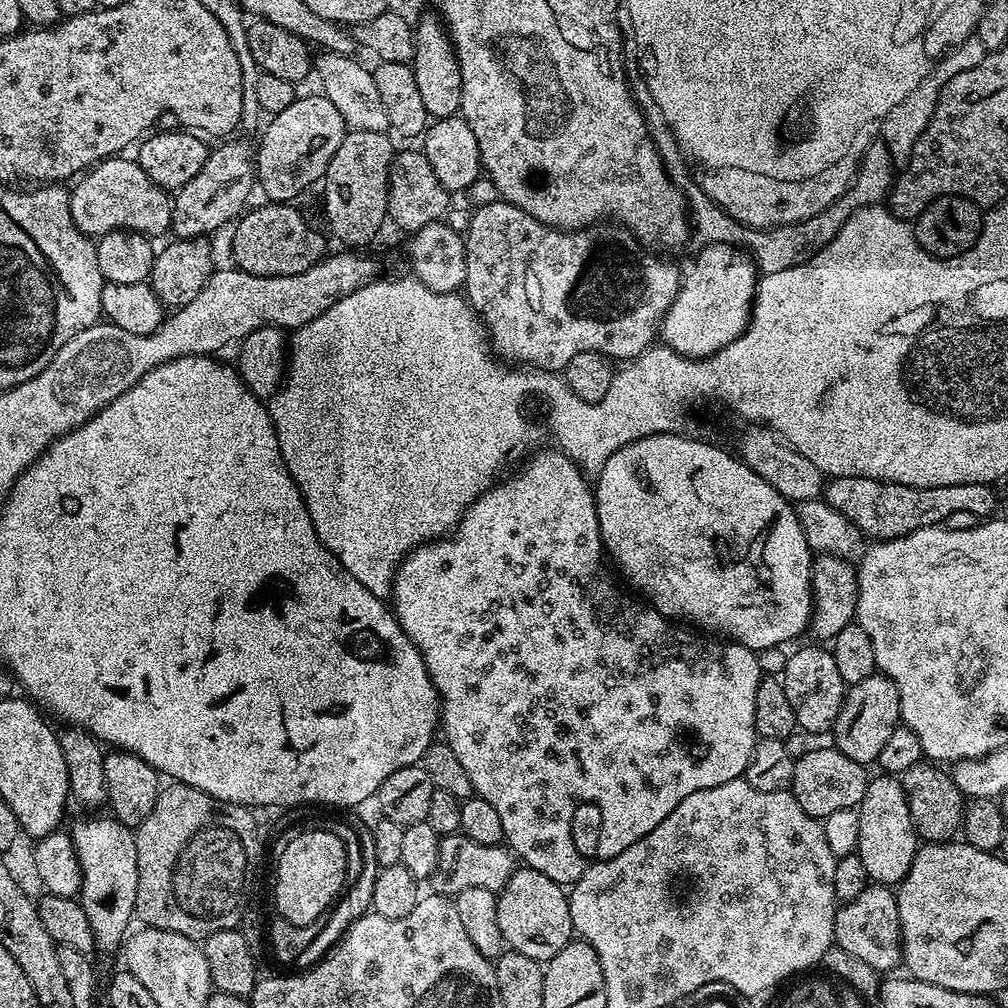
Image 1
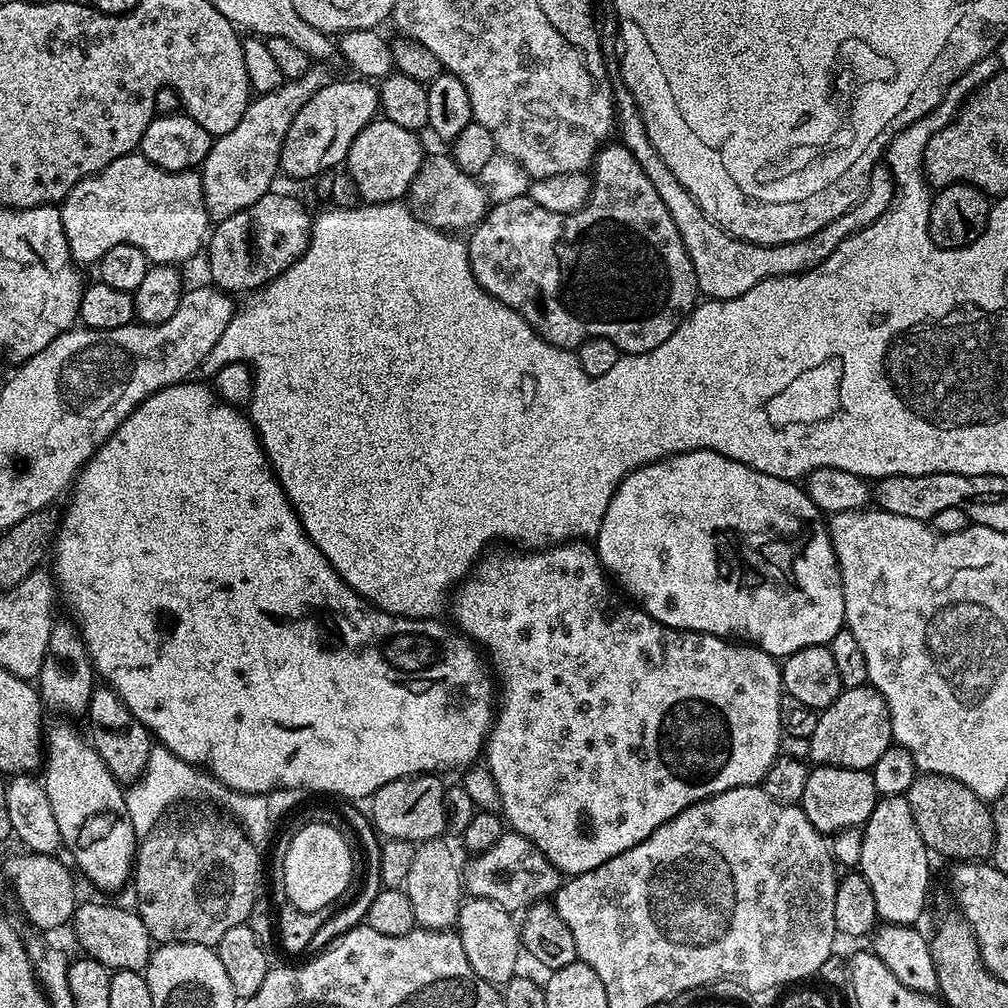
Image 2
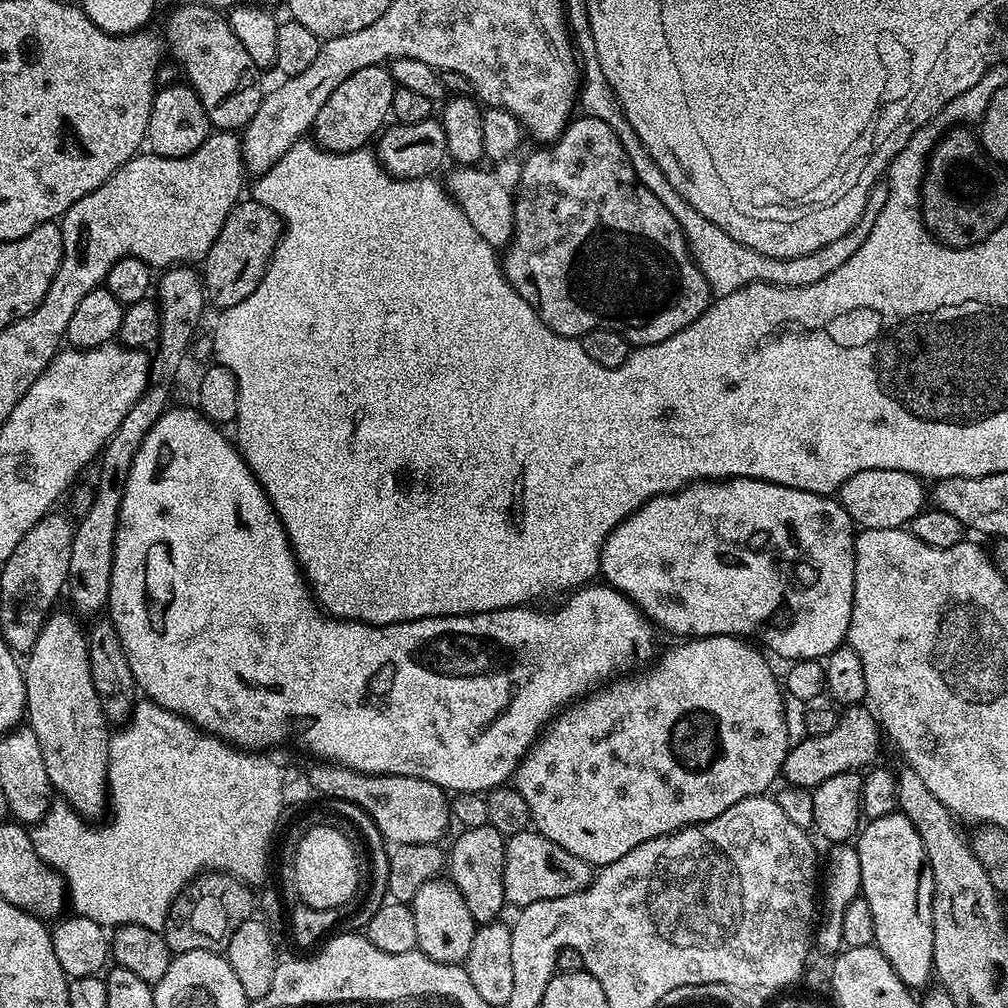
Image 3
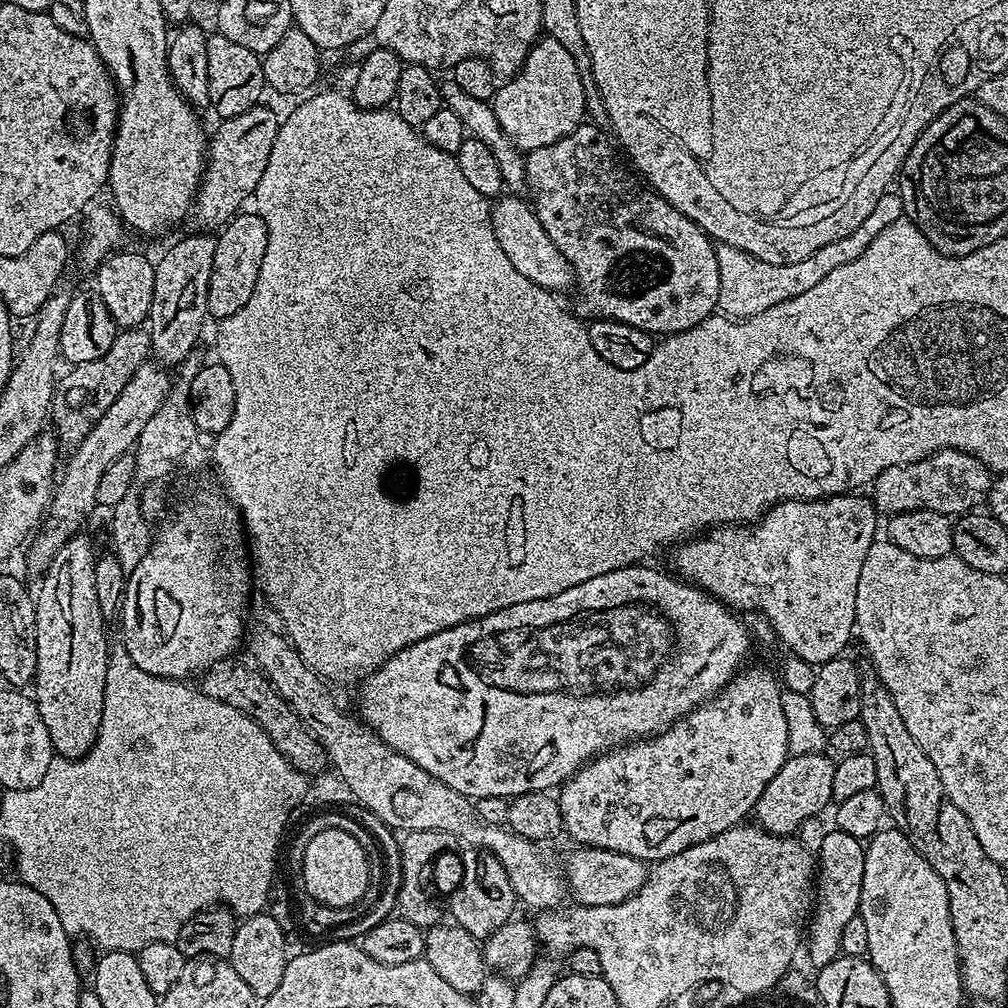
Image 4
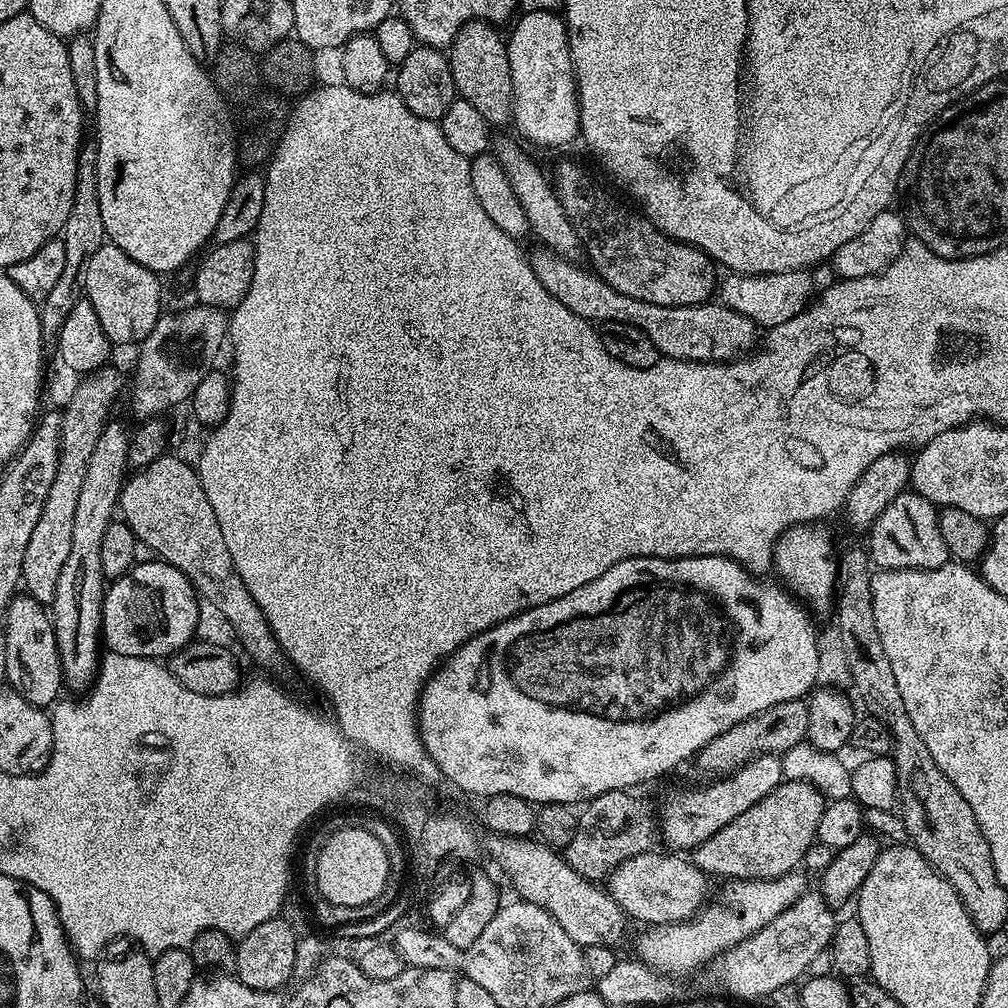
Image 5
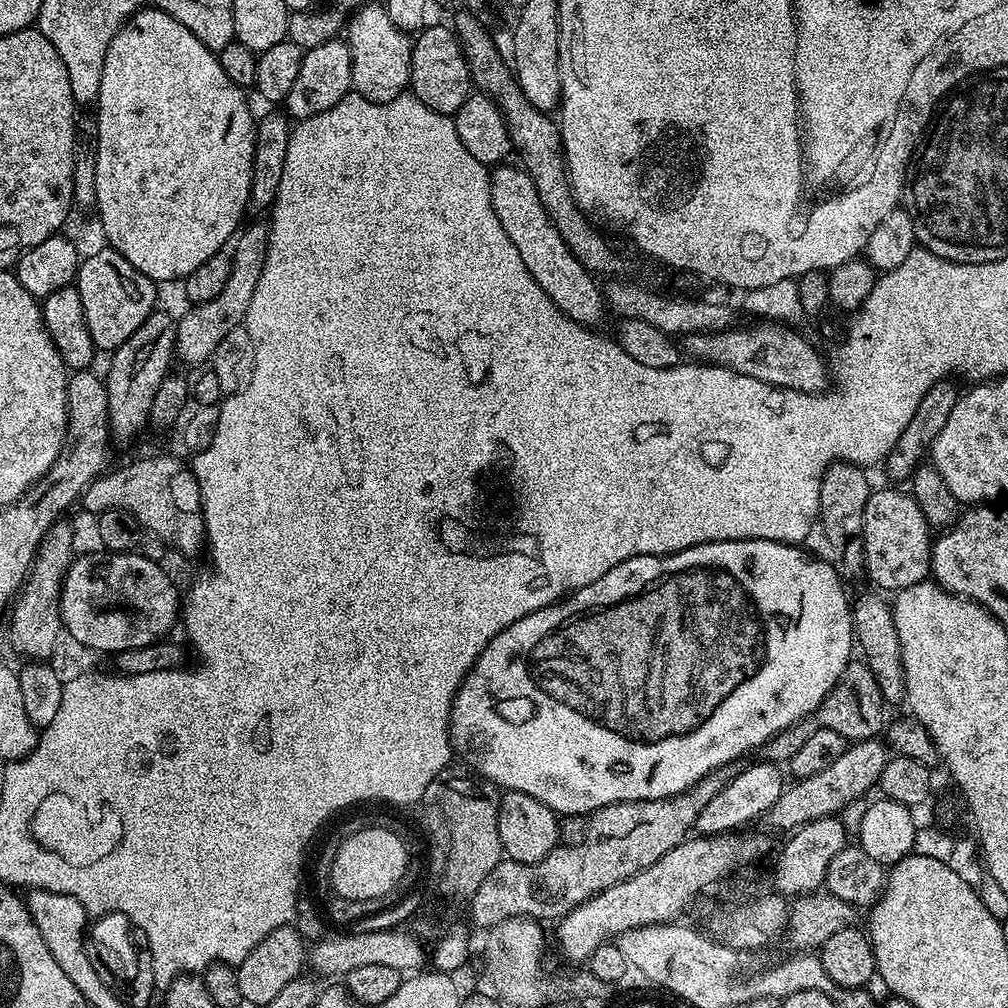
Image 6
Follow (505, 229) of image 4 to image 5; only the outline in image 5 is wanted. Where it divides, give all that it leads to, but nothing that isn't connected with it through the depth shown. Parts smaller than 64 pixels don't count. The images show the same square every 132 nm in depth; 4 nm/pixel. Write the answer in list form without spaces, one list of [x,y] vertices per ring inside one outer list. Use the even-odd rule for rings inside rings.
[[[543,246],[537,249],[530,256],[534,274],[538,282],[542,282],[554,298],[558,298],[561,308],[570,310],[584,322],[626,322],[630,326],[638,326],[642,334],[654,342],[661,357],[686,360],[690,364],[723,364],[735,361],[757,347],[757,324],[746,318],[746,314],[730,310],[723,302],[690,306],[658,306],[654,302],[642,302],[614,290],[587,267],[584,269],[580,264],[572,264]]]

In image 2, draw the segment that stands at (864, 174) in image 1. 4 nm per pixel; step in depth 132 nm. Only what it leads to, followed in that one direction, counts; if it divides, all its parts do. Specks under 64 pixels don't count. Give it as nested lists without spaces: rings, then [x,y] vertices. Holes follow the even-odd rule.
[[[622,82],[612,85],[612,93],[616,99],[616,128],[618,129],[619,143],[634,154],[638,166],[642,166],[642,174],[650,178],[654,191],[662,203],[666,205],[666,211],[670,218],[674,218],[674,226],[678,226],[678,234],[682,238],[682,246],[686,246],[686,254],[690,254],[690,262],[694,266],[696,275],[696,287],[701,297],[710,300],[729,300],[738,298],[738,294],[746,294],[750,286],[758,286],[766,278],[775,276],[799,276],[802,272],[809,272],[816,268],[842,242],[846,242],[858,230],[870,226],[890,206],[890,202],[896,196],[896,178],[887,163],[878,162],[872,167],[868,175],[868,191],[859,204],[855,204],[849,212],[842,214],[834,222],[830,222],[818,234],[810,234],[810,238],[790,242],[789,244],[751,244],[745,240],[735,240],[728,232],[724,232],[694,202],[690,190],[670,174],[670,166],[660,160],[658,150],[654,148],[654,142],[648,140],[646,126],[642,122],[642,114],[634,102],[634,94]],[[620,132],[620,136],[619,136]]]

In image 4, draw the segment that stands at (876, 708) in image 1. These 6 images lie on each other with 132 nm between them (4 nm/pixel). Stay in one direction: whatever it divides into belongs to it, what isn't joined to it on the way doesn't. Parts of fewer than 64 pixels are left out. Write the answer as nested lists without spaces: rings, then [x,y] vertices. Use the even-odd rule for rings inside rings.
[[[823,751],[789,755],[782,770],[770,778],[770,786],[762,790],[762,798],[758,798],[754,820],[759,827],[767,828],[778,836],[792,836],[802,822],[811,816],[819,817],[824,812],[823,808],[833,803],[836,766],[831,755],[824,755]]]

